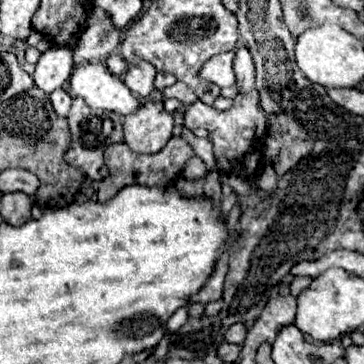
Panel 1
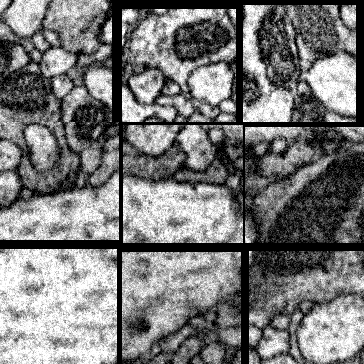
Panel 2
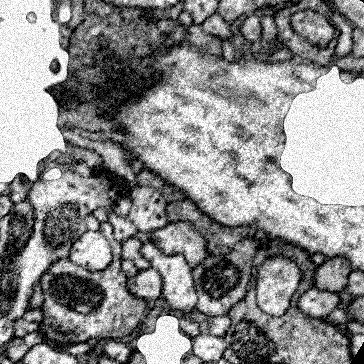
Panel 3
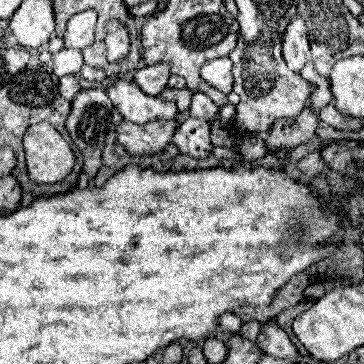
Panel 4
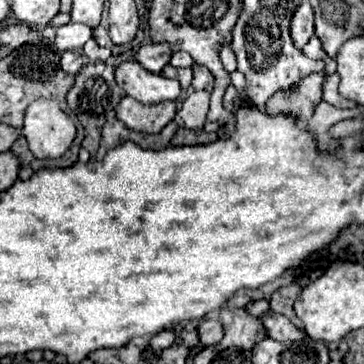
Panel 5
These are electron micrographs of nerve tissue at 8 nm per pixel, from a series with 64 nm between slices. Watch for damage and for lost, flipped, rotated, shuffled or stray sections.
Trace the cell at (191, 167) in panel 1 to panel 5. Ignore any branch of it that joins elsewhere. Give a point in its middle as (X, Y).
(194, 115)

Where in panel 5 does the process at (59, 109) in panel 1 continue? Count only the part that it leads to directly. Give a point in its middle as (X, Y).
(71, 62)

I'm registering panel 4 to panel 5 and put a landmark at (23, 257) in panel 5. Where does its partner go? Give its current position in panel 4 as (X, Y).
(25, 284)

